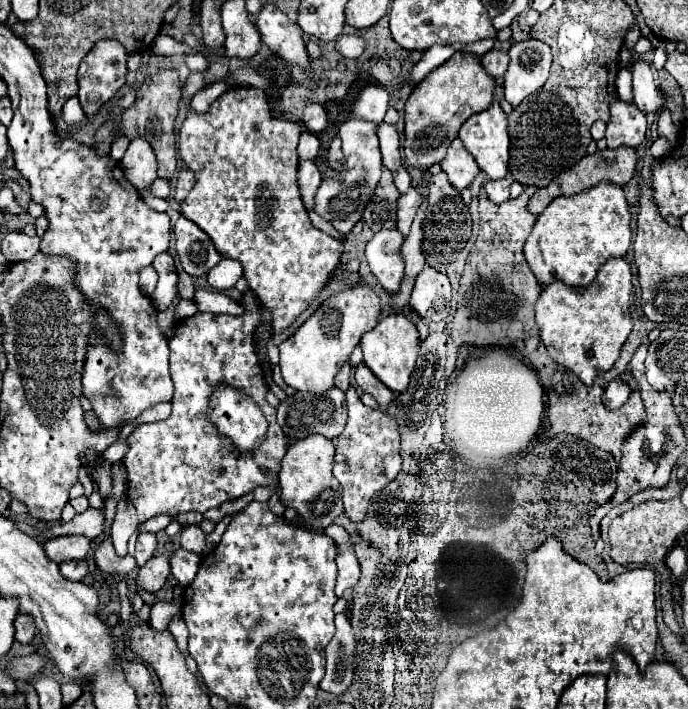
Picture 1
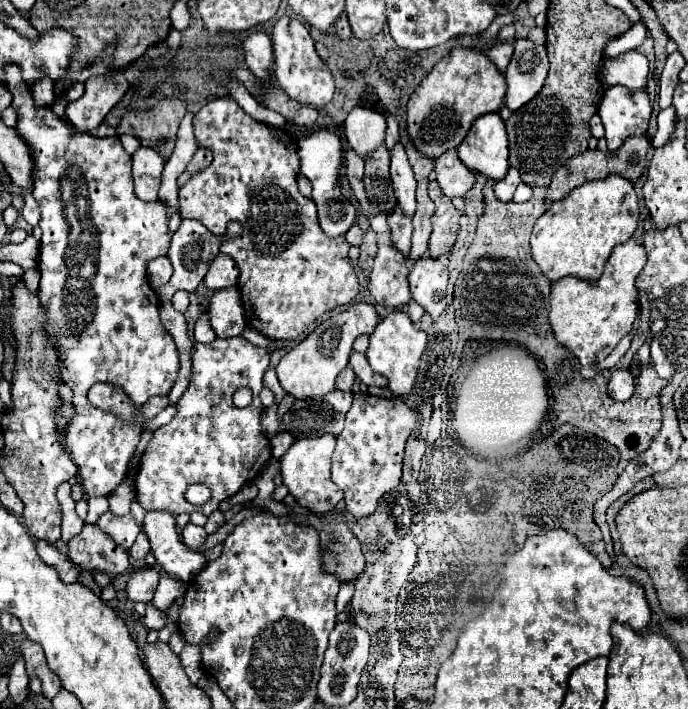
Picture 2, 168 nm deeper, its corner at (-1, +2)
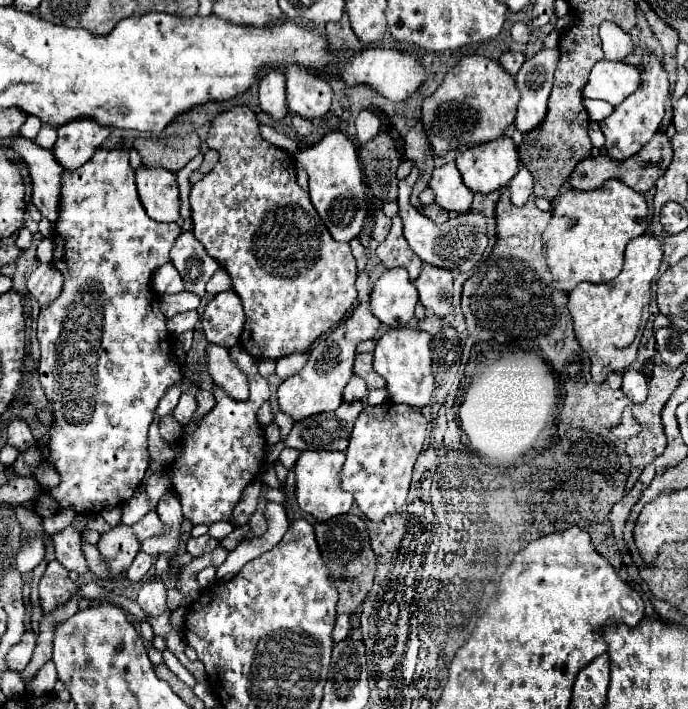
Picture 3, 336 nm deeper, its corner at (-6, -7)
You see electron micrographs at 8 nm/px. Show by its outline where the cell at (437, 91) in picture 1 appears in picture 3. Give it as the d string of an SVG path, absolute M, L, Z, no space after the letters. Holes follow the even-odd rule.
M467 55L445 75L439 89L423 101L423 125L433 153L443 155L465 143L493 141L515 121L519 89L515 79L501 69L499 61Z

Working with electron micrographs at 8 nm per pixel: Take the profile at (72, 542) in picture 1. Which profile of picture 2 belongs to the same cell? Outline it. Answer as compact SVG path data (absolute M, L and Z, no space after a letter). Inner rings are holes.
M86 524L68 544L68 558L82 570L102 570L106 574L122 574L128 568L124 548L118 548L100 528Z

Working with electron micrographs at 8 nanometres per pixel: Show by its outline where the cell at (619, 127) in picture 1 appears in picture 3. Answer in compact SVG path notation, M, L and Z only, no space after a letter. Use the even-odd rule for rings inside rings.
M645 53L641 61L641 83L639 89L627 97L615 111L603 119L601 131L605 135L605 149L613 159L627 159L641 151L641 147L659 131L661 119L665 115L665 101L669 99L669 77L667 71L663 69L661 61L653 53Z

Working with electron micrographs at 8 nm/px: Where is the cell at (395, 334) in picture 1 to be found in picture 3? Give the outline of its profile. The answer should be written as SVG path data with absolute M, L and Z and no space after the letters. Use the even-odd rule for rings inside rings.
M389 329L379 341L373 351L373 369L387 381L387 389L395 403L405 403L411 407L425 407L435 389L435 379L431 371L431 349L429 349L429 333L417 329Z

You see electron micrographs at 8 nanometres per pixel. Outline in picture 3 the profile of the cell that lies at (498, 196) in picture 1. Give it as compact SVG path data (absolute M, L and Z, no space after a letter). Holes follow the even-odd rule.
M521 167L513 181L509 183L509 193L515 205L525 205L525 201L533 193L533 175L525 167Z

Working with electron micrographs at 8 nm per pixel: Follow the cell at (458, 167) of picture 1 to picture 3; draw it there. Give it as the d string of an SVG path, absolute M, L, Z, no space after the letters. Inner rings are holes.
M451 161L443 167L437 167L431 175L429 189L435 193L435 203L447 211L465 213L471 209L473 191L465 187L461 181L461 175L457 171L457 165Z

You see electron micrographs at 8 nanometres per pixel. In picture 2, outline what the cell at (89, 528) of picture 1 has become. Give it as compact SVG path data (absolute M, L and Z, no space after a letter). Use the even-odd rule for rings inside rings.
M106 512L96 520L96 526L102 532L106 532L122 548L130 548L134 544L134 540L136 540L138 532L140 532L140 528L136 526L136 522L134 522L134 518L130 514L118 518L112 512Z

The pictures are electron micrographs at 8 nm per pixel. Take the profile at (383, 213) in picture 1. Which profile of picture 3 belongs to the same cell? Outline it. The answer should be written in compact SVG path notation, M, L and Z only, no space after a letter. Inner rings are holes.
M379 133L375 139L363 143L359 147L359 157L367 175L367 183L375 199L397 199L397 177L395 171L401 163L401 157L397 159L395 141L387 133Z

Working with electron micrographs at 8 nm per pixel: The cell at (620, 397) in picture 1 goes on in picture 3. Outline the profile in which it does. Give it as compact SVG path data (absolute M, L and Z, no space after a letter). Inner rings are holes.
M627 369L623 373L623 387L621 389L633 403L641 403L647 397L647 379L643 377L641 371Z

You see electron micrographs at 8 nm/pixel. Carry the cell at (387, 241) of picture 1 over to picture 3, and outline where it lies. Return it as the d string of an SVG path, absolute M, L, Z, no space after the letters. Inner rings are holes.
M405 269L385 271L371 293L371 311L387 327L403 327L413 319L415 303L419 301L415 285L409 281Z

